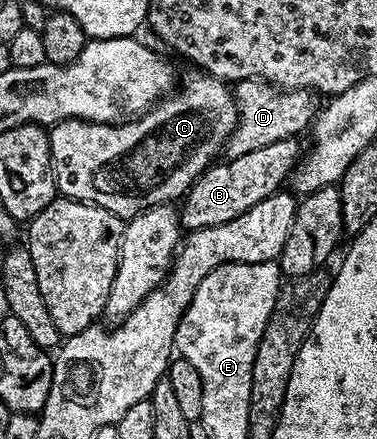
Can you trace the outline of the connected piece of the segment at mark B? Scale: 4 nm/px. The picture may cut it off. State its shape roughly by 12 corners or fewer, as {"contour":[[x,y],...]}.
{"contour":[[298,138],[215,161],[181,203],[183,231],[228,224],[287,185]]}

